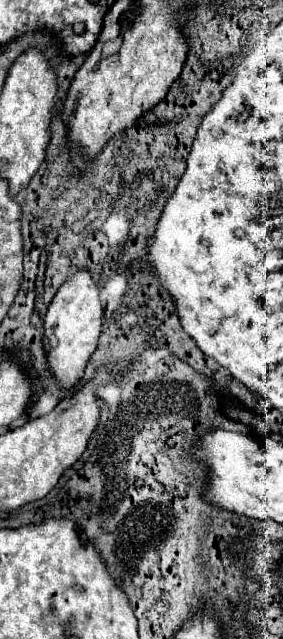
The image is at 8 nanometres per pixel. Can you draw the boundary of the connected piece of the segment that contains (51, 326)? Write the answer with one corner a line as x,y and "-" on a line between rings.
75,272
55,294
45,320
43,320
43,346
47,352
47,366
55,382
69,390
83,378
85,366
97,348
97,340
103,328
103,308
99,302
99,286
89,272

